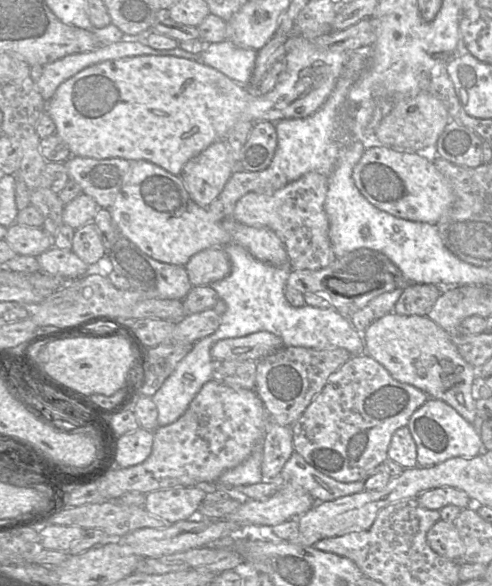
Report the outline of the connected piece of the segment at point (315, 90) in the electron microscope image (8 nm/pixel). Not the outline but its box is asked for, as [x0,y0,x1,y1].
[46,32,350,176]

